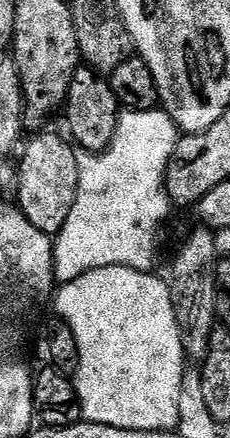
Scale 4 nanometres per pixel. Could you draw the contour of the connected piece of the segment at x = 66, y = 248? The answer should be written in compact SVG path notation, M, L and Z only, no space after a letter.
M120 111L113 142L104 152L83 154L79 157L79 189L77 202L54 237L55 279L60 285L81 278L89 270L121 266L138 272L151 272L157 260L157 238L163 220L171 210L166 191L167 167L180 138L178 126L165 111Z

